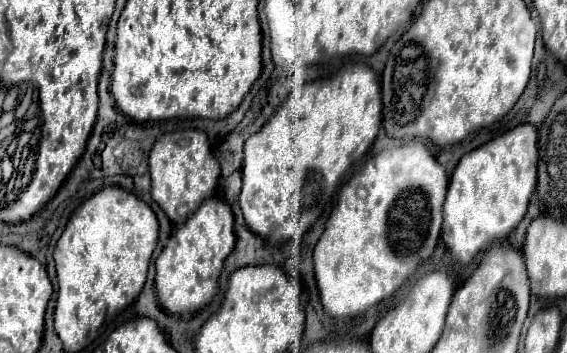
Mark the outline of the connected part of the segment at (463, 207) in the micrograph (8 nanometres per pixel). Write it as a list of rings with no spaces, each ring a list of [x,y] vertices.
[[[524,123],[466,153],[458,161],[442,209],[442,239],[456,261],[470,263],[476,253],[504,239],[522,221],[530,195],[536,189],[536,139],[536,127]]]

